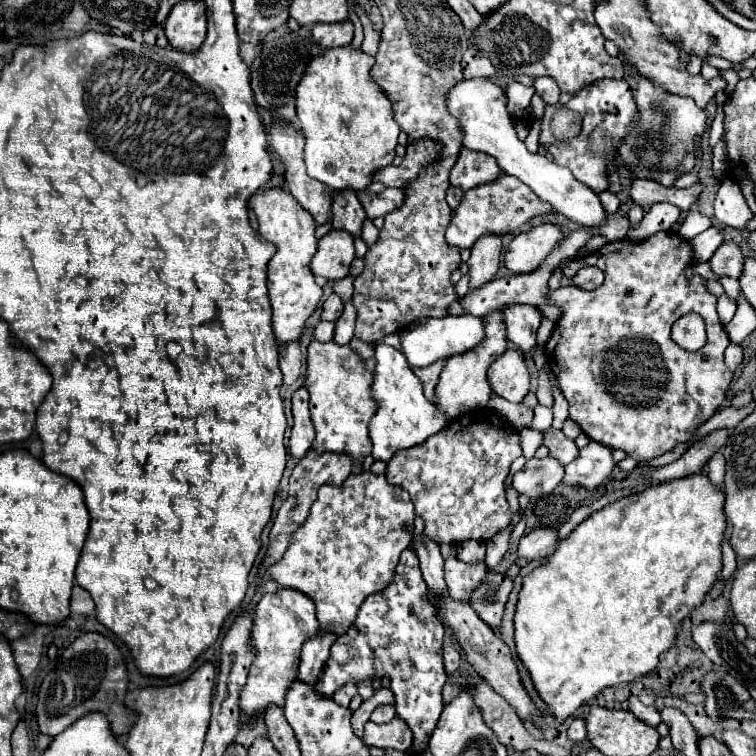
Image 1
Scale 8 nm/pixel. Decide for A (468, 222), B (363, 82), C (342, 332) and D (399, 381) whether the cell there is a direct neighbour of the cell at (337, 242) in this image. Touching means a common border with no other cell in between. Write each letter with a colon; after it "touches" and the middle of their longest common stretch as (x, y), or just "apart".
A: apart
B: apart
C: apart
D: apart

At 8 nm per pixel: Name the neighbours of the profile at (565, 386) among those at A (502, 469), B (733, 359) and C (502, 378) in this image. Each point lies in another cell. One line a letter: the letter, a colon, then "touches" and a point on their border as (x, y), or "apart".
A: apart
B: touches (724, 358)
C: apart

